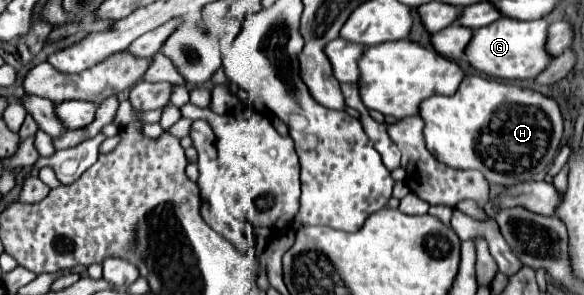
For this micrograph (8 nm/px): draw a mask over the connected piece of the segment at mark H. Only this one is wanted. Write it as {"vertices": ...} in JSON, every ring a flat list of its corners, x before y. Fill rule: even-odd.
{"vertices":[[480,75,464,77,458,91,450,97,432,95,422,101,418,107,418,115,424,121,424,141,426,149,440,161,450,165,452,169,476,169,494,183,494,185,518,185,524,181,532,181,548,169,552,159,558,153,558,145,562,139,562,115,558,103,532,91,516,85,506,85,494,79,484,79]]}

